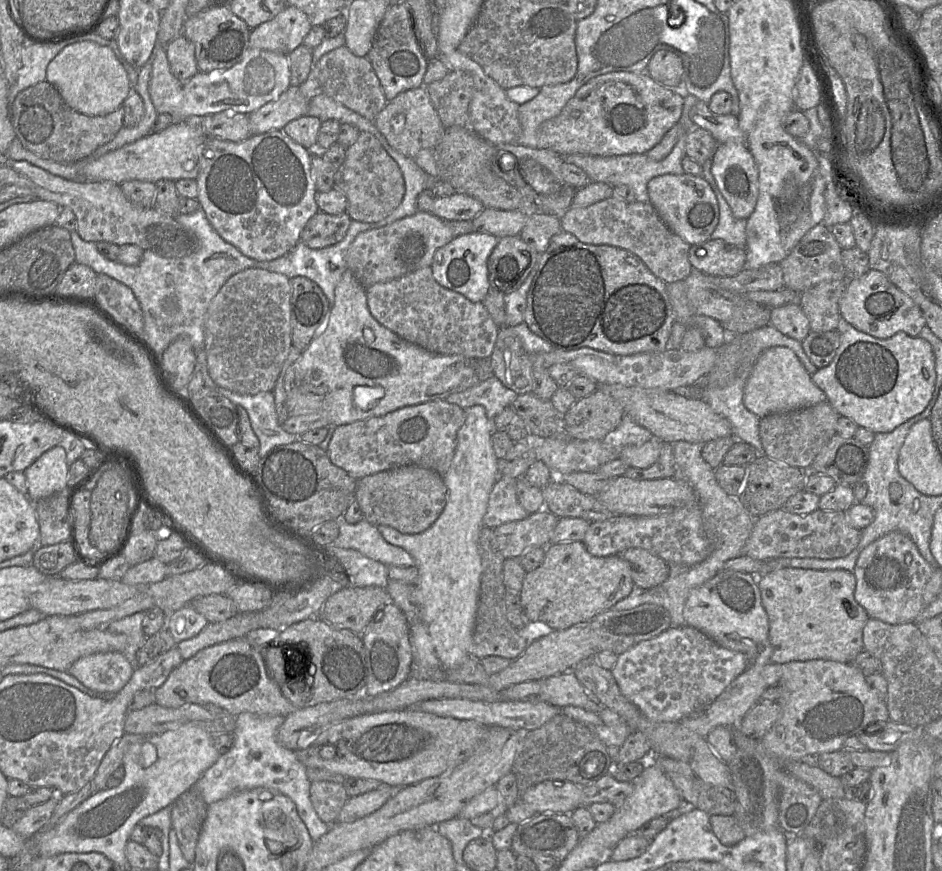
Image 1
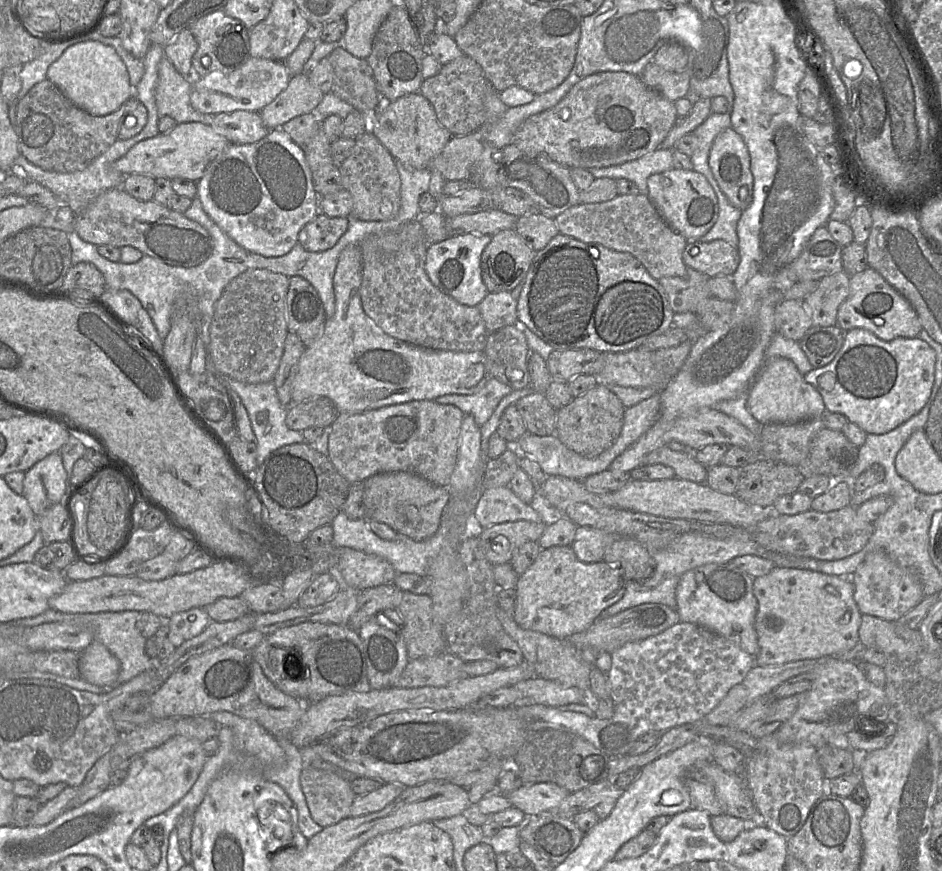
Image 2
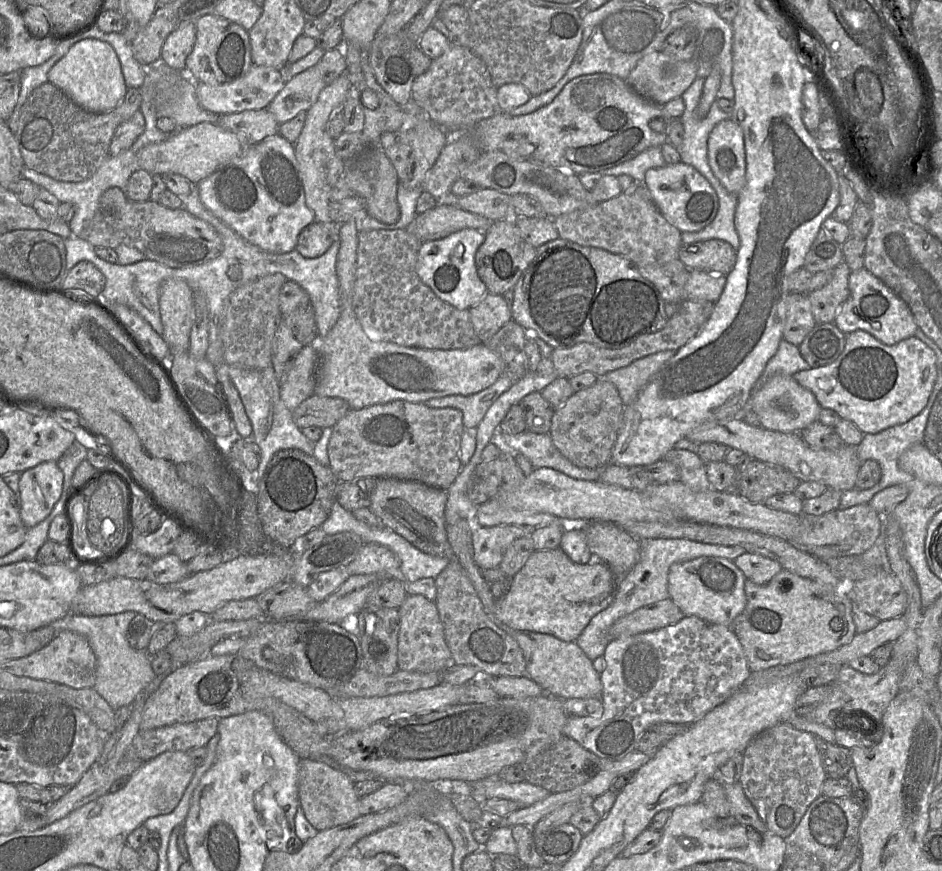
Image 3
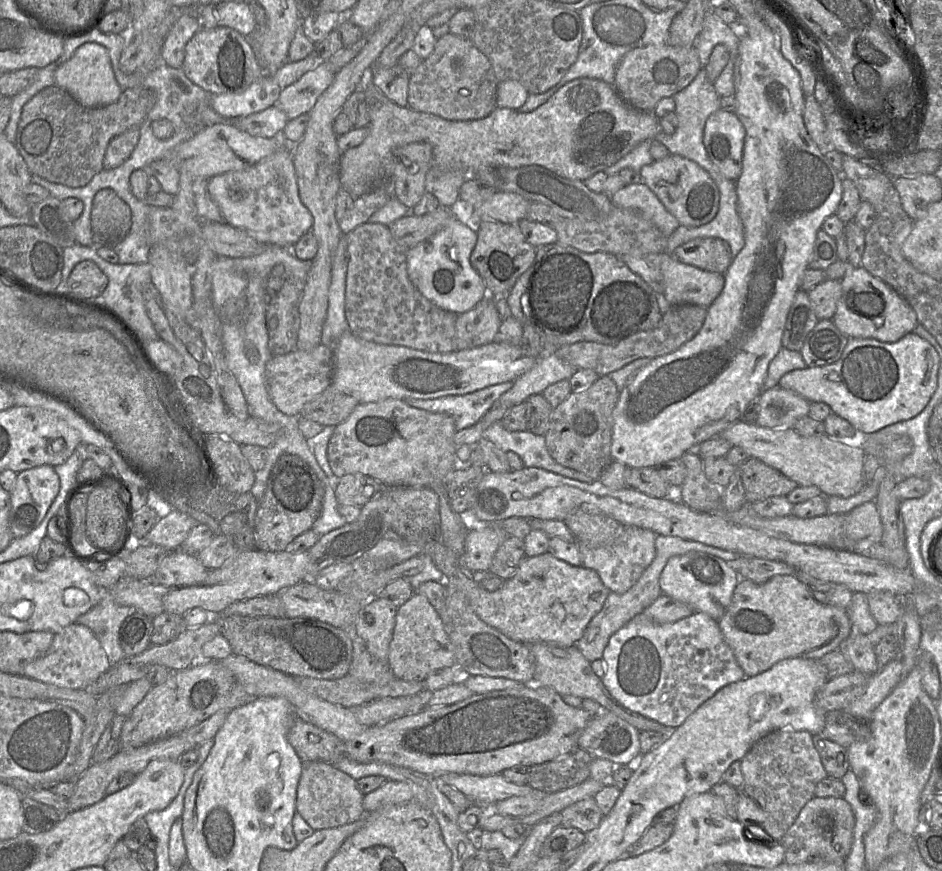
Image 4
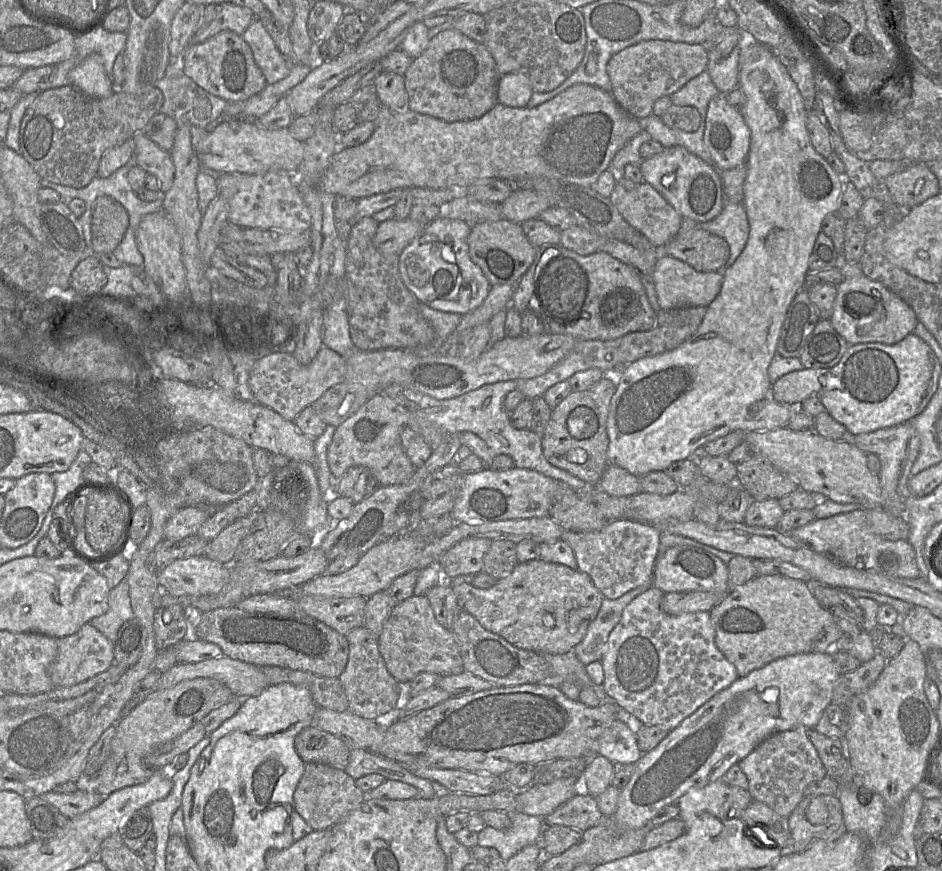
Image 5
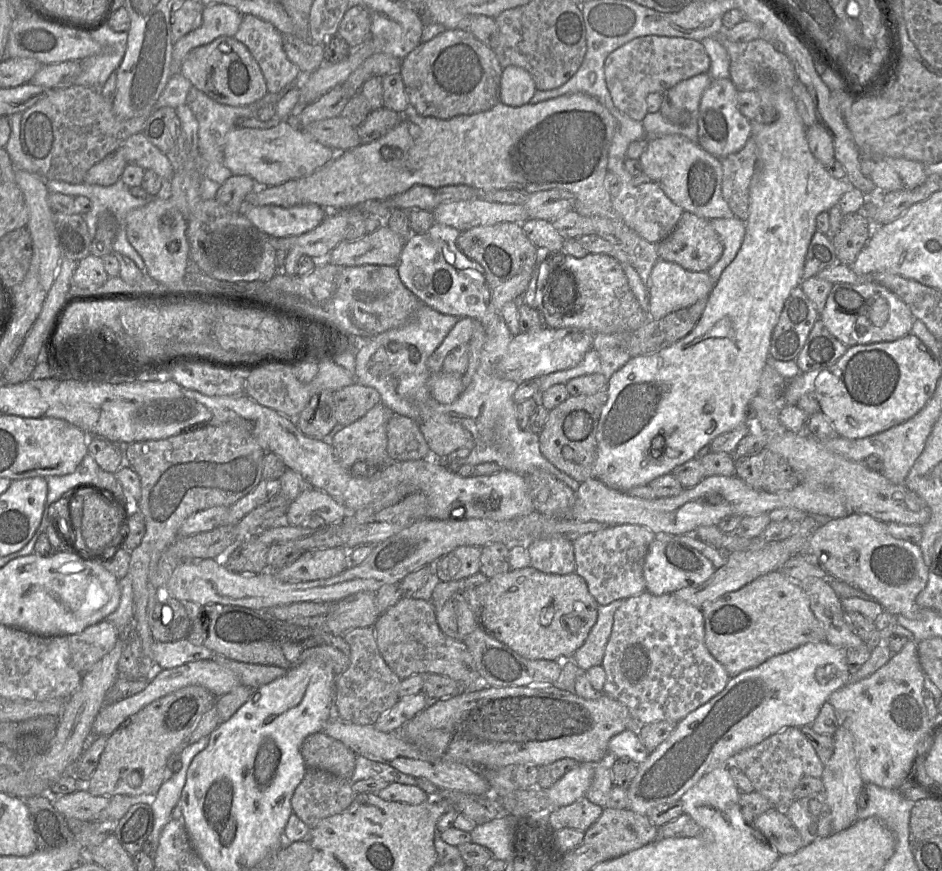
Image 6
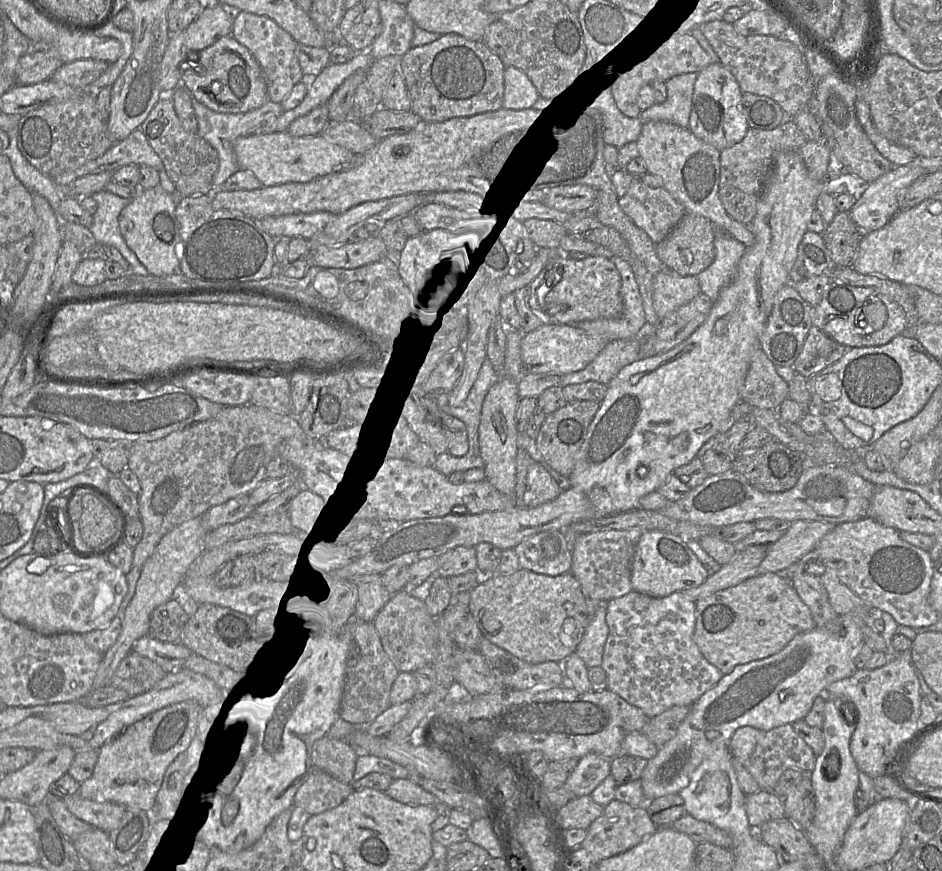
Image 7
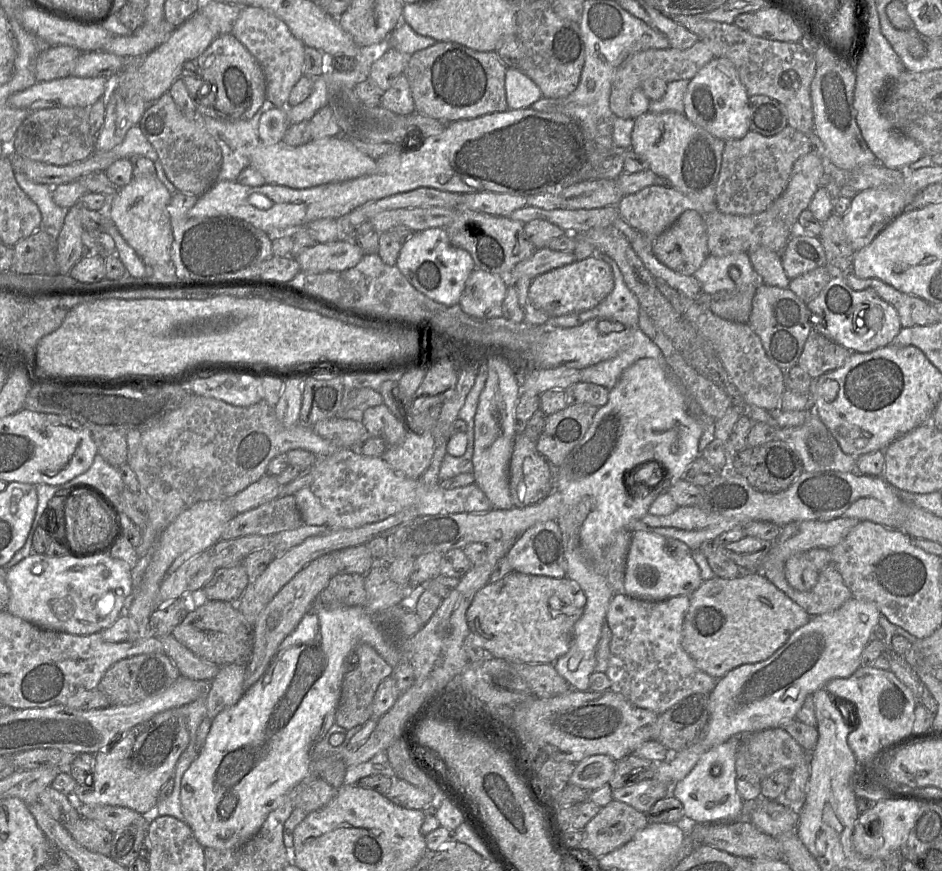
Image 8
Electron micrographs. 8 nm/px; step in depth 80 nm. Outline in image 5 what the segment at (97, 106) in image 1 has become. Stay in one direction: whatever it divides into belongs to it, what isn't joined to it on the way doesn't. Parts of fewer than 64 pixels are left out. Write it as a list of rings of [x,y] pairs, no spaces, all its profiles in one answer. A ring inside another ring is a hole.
[[[92,53],[69,72],[69,82],[87,96],[110,97],[113,93],[112,80],[107,76],[103,59]]]

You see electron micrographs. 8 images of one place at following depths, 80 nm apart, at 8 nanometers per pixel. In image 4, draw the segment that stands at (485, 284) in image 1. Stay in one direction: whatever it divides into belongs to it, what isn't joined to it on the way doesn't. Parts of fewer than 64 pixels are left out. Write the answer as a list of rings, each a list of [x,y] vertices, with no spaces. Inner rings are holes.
[[[454,219],[426,240],[407,252],[407,274],[414,287],[435,306],[456,314],[474,308],[488,295],[486,286],[470,262],[477,242],[477,233]]]

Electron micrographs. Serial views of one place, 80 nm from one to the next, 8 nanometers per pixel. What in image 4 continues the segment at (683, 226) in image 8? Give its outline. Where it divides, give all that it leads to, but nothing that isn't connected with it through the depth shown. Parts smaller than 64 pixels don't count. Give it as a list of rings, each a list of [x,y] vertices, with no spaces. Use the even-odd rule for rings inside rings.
[[[717,237],[691,239],[676,247],[672,255],[685,264],[723,274],[733,261],[729,244]]]

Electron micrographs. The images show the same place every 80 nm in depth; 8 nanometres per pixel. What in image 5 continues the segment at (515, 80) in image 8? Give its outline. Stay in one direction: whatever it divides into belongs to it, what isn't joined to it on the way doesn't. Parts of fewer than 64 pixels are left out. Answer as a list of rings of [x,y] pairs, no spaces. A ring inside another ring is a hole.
[[[511,72],[500,77],[498,82],[498,102],[509,107],[526,107],[533,89],[527,75]]]

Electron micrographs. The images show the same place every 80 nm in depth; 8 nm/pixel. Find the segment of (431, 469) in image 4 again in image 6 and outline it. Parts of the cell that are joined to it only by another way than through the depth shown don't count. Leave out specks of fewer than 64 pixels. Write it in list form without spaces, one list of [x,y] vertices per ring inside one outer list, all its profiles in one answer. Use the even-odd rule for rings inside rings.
[[[381,402],[371,408],[363,417],[338,431],[333,437],[332,446],[339,463],[343,467],[350,469],[357,461],[373,462],[382,466],[396,462],[396,460],[389,457],[387,452],[387,424],[392,415],[393,412]]]

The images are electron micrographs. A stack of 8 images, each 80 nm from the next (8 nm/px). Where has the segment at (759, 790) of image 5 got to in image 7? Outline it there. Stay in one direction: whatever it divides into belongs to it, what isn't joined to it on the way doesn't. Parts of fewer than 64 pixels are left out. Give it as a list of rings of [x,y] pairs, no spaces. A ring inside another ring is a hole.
[[[791,724],[768,731],[752,727],[739,728],[731,737],[729,750],[734,761],[745,767],[759,785],[760,790],[770,792],[786,770],[796,769],[809,774],[815,767],[814,752],[794,731]]]

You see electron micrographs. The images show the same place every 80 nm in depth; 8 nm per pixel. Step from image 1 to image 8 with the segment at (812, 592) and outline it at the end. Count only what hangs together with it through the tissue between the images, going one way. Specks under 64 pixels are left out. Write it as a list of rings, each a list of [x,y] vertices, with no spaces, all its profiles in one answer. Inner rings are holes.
[[[744,572],[732,579],[714,577],[703,581],[690,596],[690,606],[681,632],[681,645],[697,668],[718,680],[738,666],[768,659],[785,644],[793,632],[807,624],[811,618],[761,572]]]

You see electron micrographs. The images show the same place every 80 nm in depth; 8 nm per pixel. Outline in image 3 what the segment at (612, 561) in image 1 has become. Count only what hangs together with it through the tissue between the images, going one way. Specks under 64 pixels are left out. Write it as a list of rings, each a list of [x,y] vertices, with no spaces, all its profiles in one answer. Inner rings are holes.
[[[559,547],[534,551],[511,579],[508,593],[496,599],[494,614],[498,621],[517,630],[552,635],[560,640],[574,642],[588,625],[590,620],[613,601],[619,578],[609,566],[599,560],[587,564],[574,563]]]

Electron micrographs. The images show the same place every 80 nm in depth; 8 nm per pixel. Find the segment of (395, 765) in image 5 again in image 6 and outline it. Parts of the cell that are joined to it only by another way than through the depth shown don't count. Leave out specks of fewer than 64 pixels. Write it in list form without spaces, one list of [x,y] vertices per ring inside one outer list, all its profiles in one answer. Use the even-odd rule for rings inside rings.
[[[357,755],[355,762],[355,769],[350,778],[351,784],[363,779],[376,777],[381,778],[390,783],[401,783],[416,786],[416,778],[404,774],[390,765],[373,761],[363,756]]]

